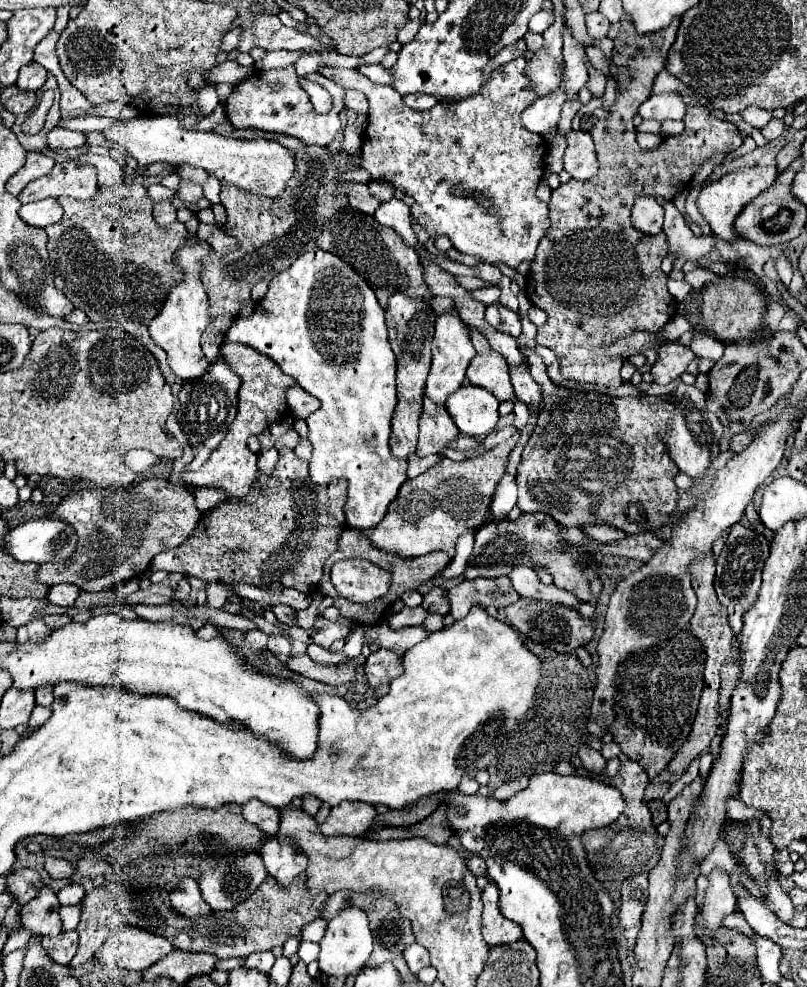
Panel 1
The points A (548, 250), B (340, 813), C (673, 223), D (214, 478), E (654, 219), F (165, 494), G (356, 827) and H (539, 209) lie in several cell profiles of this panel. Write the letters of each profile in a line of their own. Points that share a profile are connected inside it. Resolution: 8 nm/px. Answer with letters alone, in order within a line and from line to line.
A
B G
C
D
E
F
H

